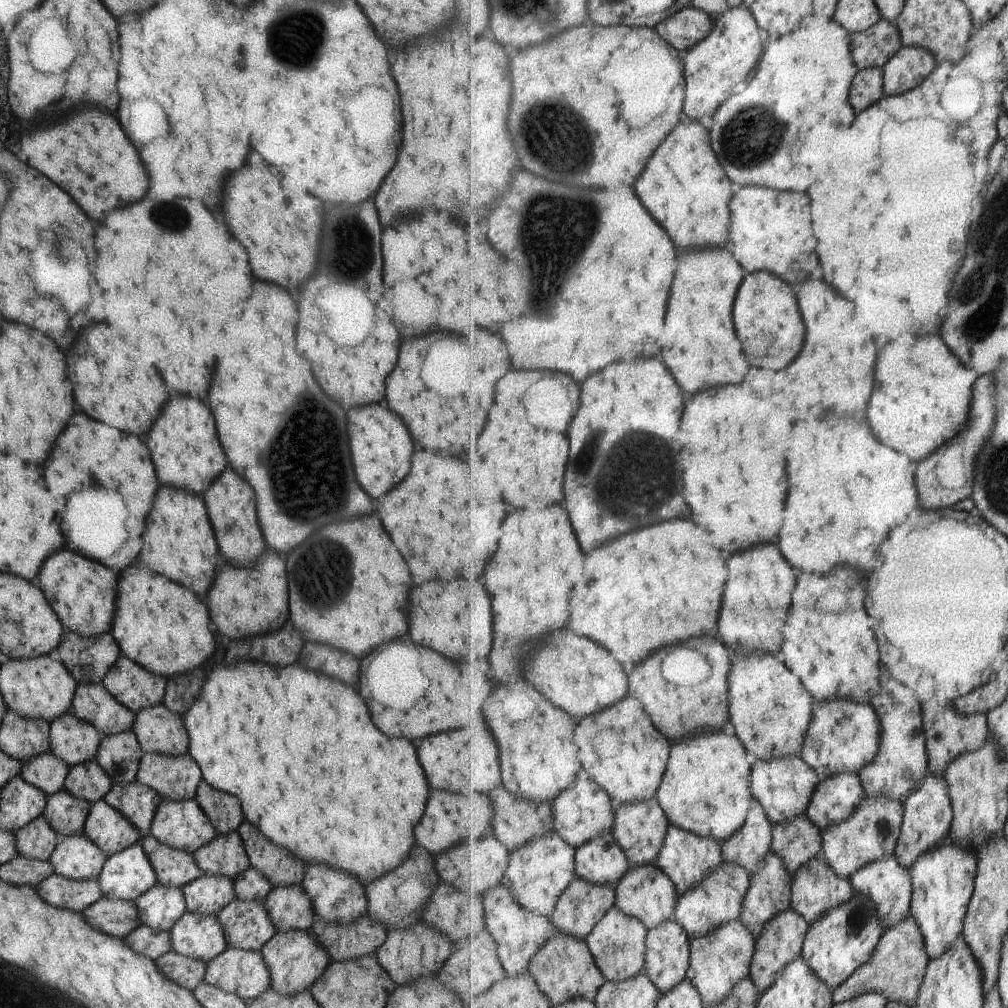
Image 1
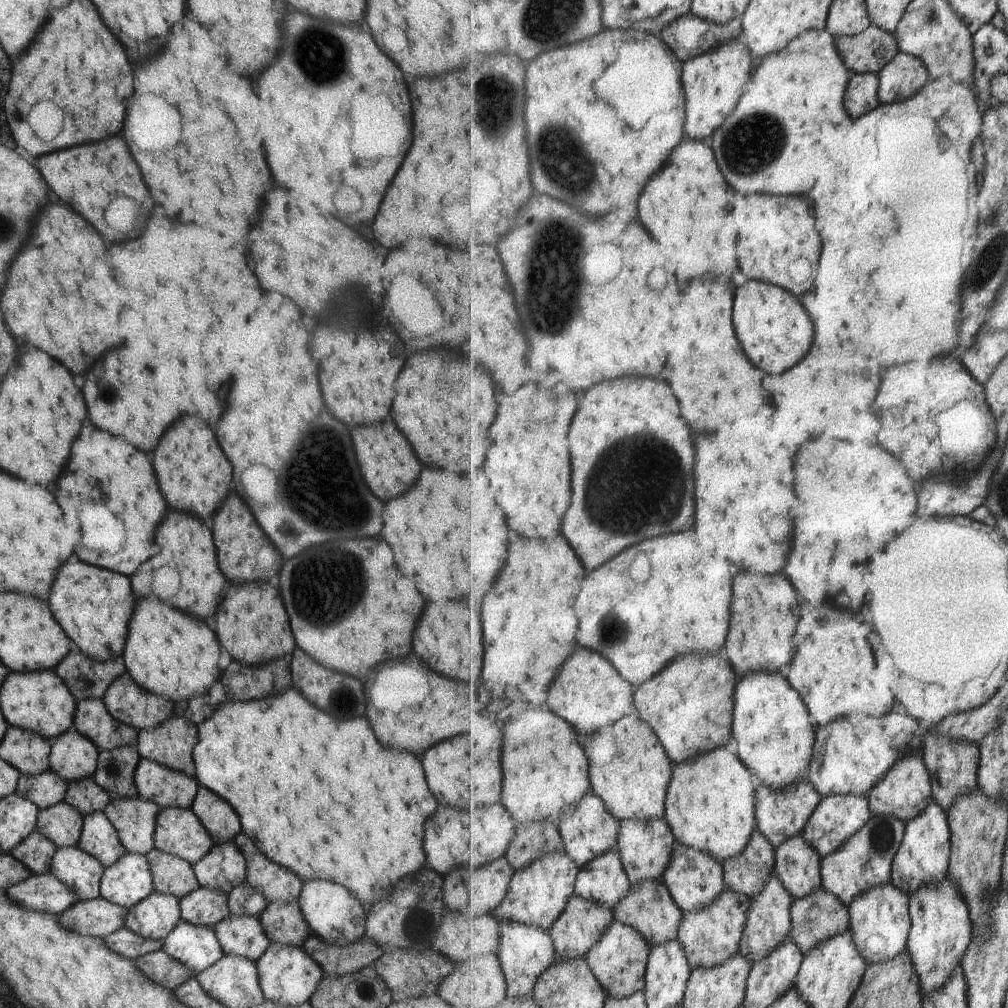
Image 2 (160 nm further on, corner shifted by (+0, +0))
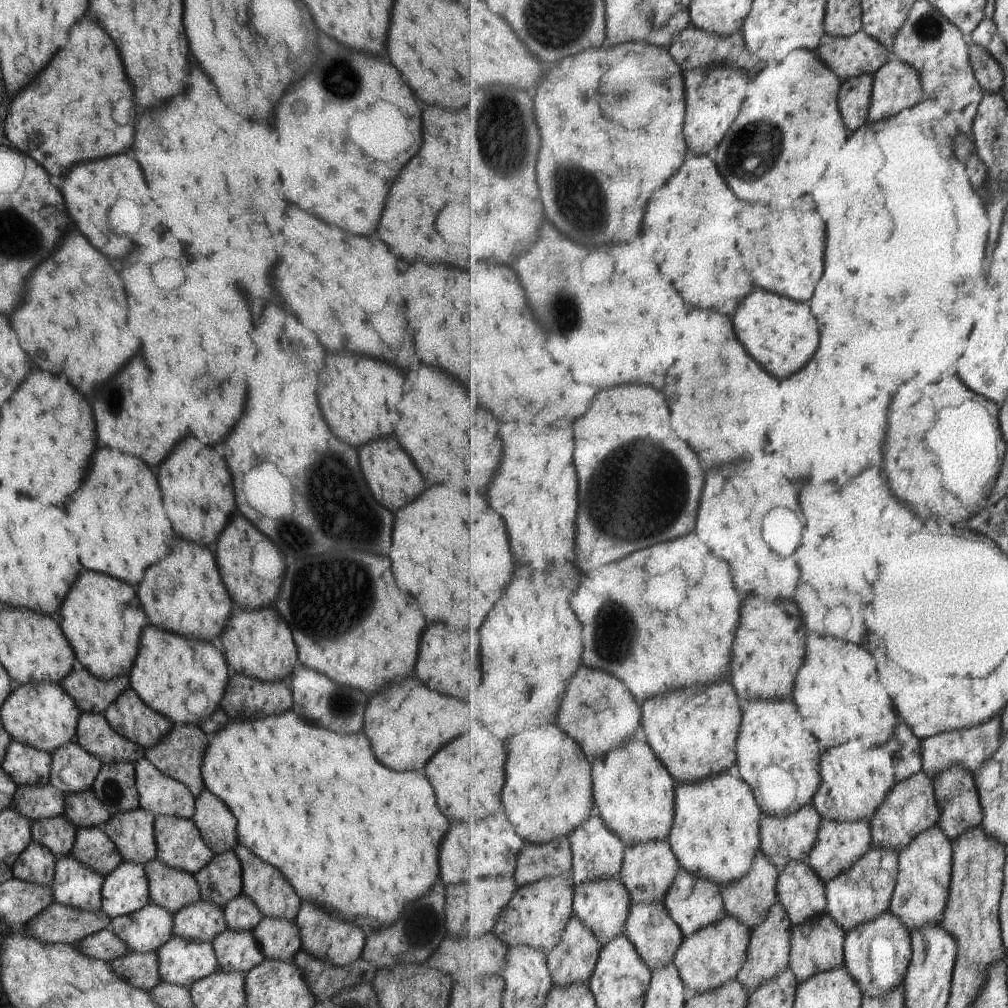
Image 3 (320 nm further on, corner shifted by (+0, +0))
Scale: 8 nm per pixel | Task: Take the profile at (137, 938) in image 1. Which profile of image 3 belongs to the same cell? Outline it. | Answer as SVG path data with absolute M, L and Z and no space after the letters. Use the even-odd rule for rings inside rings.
M108 928L99 930L92 936L87 936L75 944L81 954L104 962L111 962L111 960L115 960L115 958L131 951L131 948L127 948L127 944L123 940L119 940Z

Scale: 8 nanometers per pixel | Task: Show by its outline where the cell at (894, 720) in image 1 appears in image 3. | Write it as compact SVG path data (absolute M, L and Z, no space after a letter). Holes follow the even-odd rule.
M921 772L899 782L885 798L885 802L872 819L873 841L879 848L891 848L897 855L901 854L921 832L929 830L938 824L941 817L940 808L937 806L934 778Z

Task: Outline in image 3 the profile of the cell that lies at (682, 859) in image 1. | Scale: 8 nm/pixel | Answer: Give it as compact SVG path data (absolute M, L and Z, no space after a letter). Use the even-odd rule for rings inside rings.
M682 869L679 870L673 886L669 888L669 893L665 896L664 906L673 916L673 920L681 926L681 931L686 938L699 932L701 928L707 928L707 926L723 920L727 914L722 887L713 880L703 880Z

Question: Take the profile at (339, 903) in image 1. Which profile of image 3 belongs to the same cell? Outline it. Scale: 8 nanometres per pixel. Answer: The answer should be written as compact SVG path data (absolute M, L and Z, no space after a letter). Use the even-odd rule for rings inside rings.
M301 900L299 911L294 920L299 928L300 950L305 950L307 954L311 954L325 964L336 966L343 966L343 964L353 962L355 958L360 958L366 932L359 926L353 926L351 922L343 922L339 918L331 918L329 914L325 914L323 908L315 906L311 900Z

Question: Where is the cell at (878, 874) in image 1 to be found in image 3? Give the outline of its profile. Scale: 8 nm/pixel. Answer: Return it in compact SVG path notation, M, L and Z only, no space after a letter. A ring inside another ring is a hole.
M887 910L873 922L859 924L857 928L849 930L844 954L847 970L849 974L853 974L863 995L881 996L881 994L891 992L891 988L904 984L909 964L912 962L912 934L909 933L909 928L901 922L901 918L893 914L893 910Z

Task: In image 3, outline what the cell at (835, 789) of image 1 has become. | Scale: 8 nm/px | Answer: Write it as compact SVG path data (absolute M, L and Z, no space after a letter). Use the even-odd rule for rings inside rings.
M822 818L821 830L817 834L817 845L811 850L807 862L817 872L819 878L827 883L837 878L841 872L853 868L853 864L861 860L874 844L871 819L863 818L855 822L843 822L843 820Z

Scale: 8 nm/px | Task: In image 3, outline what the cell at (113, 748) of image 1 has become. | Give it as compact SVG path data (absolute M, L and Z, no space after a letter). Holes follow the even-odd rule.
M133 762L101 763L90 790L99 802L105 803L110 815L130 812L139 807Z

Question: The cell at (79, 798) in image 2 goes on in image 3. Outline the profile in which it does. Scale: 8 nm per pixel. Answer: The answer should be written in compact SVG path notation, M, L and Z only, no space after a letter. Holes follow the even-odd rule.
M90 789L65 795L62 814L69 822L73 822L76 828L103 826L111 816L105 803L99 802L99 798Z

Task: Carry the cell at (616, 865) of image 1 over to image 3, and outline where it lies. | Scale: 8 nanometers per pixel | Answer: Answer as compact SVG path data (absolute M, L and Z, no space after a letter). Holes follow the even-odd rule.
M619 876L597 878L591 882L577 884L574 888L574 914L577 914L577 918L581 918L581 922L585 922L585 926L593 930L593 934L597 934L597 938L603 944L609 944L613 938L626 933L631 906L631 894Z

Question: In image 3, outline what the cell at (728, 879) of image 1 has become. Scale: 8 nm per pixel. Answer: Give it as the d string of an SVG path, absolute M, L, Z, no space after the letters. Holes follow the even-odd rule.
M727 913L723 920L707 928L701 928L689 938L685 937L681 949L673 960L690 995L703 994L703 992L721 988L727 982L733 982L735 978L738 978L741 968L748 962L751 932L751 928L747 928L743 922L735 920L731 914Z

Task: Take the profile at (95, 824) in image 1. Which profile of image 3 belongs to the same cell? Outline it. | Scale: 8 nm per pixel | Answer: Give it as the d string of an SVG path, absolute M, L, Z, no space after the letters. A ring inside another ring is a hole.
M101 825L77 827L68 856L85 866L95 868L103 876L123 861L119 850L103 832Z

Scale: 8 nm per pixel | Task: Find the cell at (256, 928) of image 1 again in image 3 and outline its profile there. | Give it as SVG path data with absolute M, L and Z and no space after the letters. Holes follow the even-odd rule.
M225 928L210 942L221 970L247 973L265 958L251 930Z

